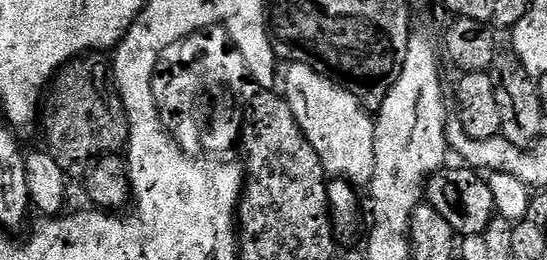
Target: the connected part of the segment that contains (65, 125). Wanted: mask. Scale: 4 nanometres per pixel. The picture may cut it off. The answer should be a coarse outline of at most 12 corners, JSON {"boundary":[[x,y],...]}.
{"boundary":[[84,54],[41,100],[45,151],[64,170],[115,154],[127,118],[108,61]]}

